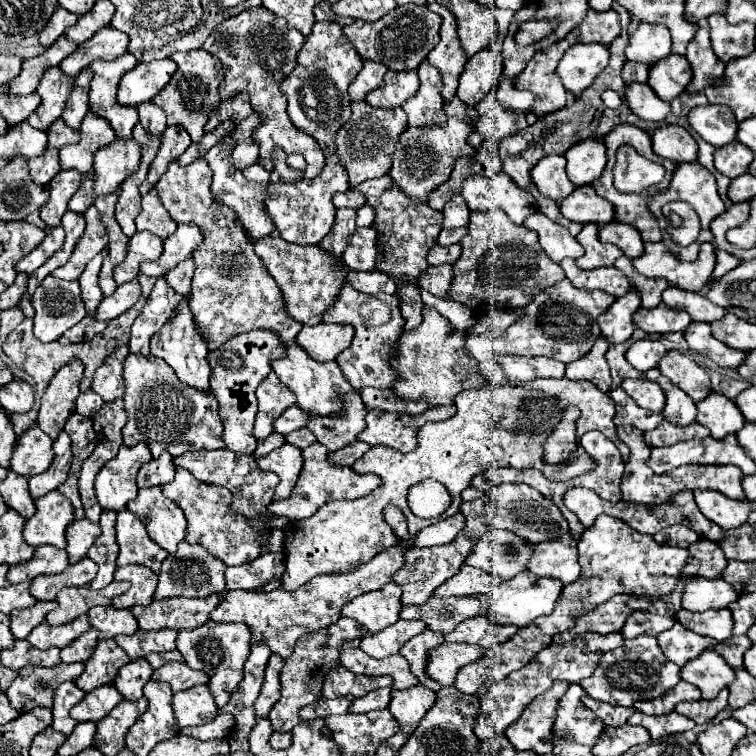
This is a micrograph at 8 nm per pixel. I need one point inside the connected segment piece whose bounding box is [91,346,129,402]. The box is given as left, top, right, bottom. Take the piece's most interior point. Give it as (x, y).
(108, 382)

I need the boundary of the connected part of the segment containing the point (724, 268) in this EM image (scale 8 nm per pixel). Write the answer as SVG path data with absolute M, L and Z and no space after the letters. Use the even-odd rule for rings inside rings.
M715 248L715 256L717 256L717 264L715 264L715 270L713 270L713 276L711 278L719 278L719 276L723 276L725 272L733 270L739 264L739 260L735 256L729 256L721 248Z

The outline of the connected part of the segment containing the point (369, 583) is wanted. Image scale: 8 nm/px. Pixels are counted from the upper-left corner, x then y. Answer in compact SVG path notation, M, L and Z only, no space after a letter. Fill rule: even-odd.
M397 544L397 546L387 548L385 552L379 552L373 560L365 562L353 574L347 574L347 576L317 576L317 578L309 580L307 584L303 584L301 588L291 590L291 592L287 592L283 588L277 588L273 592L257 592L257 590L223 592L221 594L221 604L211 612L211 620L215 620L215 622L245 622L245 624L249 624L251 634L253 634L251 642L261 642L263 640L271 648L271 652L277 652L283 658L287 658L289 654L293 654L293 646L295 646L297 638L301 638L303 634L309 634L309 632L317 632L319 628L325 628L325 626L337 622L341 618L341 608L347 602L351 602L353 598L357 598L361 594L381 590L385 584L393 582L393 574L401 568L401 564L405 564L405 550Z

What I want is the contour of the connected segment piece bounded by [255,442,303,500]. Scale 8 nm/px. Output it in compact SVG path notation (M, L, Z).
M283 444L281 448L269 452L267 456L261 456L255 460L257 466L261 470L271 470L275 472L281 482L277 484L275 488L275 496L273 500L283 500L291 494L293 490L293 484L297 482L299 478L299 472L301 472L301 466L303 466L303 458L301 458L301 450L293 444Z

